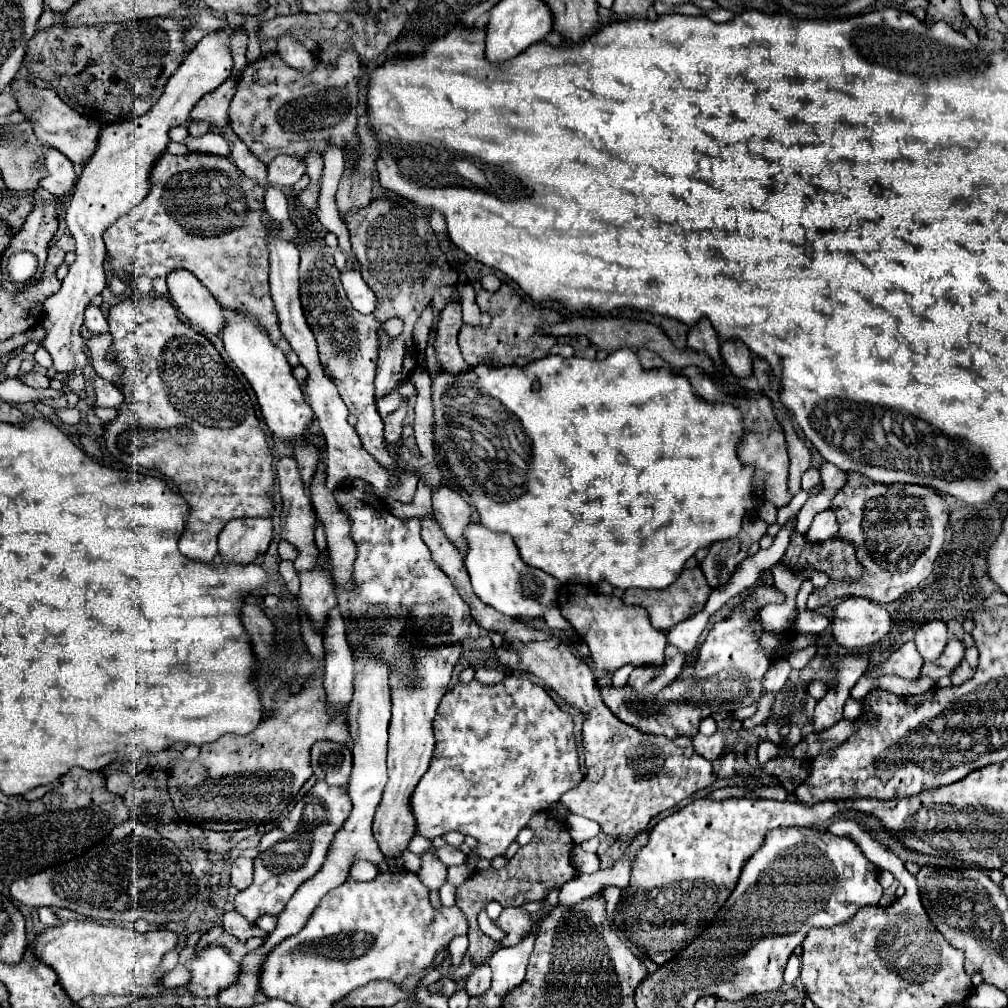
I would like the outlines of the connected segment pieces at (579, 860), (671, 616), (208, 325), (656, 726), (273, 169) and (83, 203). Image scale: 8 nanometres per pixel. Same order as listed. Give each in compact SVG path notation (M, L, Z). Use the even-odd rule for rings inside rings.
M578 844L572 848L572 864L576 866L576 870L582 872L596 872L600 870L600 858L598 854L592 852L584 852Z
M696 566L692 570L682 570L678 580L664 590L628 590L628 592L624 592L624 600L630 600L630 604L640 604L648 612L652 626L656 630L668 632L676 624L688 620L692 614L698 614L704 608L706 598L710 596L712 588L706 584L706 578L704 578L702 570ZM628 592L632 592L632 598L626 598Z
M176 270L168 276L170 298L174 300L186 322L202 336L220 336L224 330L224 310L216 298L200 284L194 274Z
M762 584L754 588L742 604L734 606L728 618L714 624L704 644L700 646L694 666L686 666L676 680L676 682L690 680L694 684L668 686L668 690L656 694L656 698L638 698L638 694L632 694L632 688L628 686L622 688L610 686L600 690L604 704L612 710L612 714L618 720L626 722L628 726L634 726L644 734L662 734L666 738L676 738L676 736L692 738L698 734L698 724L704 718L712 716L714 712L734 712L742 706L752 706L752 704L756 704L758 710L752 718L742 720L742 728L750 730L754 726L766 724L772 714L776 692L766 692L762 680L774 662L774 654L766 652L764 646L760 646L760 634L756 632L754 624L760 622L760 610L770 602L782 604L784 594L774 586Z
M278 156L268 166L268 184L274 182L298 182L306 172L304 160L294 160L290 156Z
M222 28L208 36L204 36L184 58L180 68L168 78L162 96L158 102L144 114L134 120L124 120L116 124L108 124L108 130L100 134L98 150L84 164L82 174L78 176L72 198L66 206L66 226L76 240L76 260L70 264L68 276L62 280L62 288L48 298L44 304L44 330L46 338L42 346L50 352L54 360L54 370L58 374L72 374L78 368L84 368L88 362L86 342L80 334L84 310L90 300L106 288L104 274L104 258L106 250L102 250L102 234L104 230L116 222L120 216L128 214L136 204L140 204L150 192L150 174L158 158L166 152L170 142L170 128L180 126L188 120L194 104L208 92L216 90L222 82L226 82L232 74L232 54L230 54L230 38L234 30Z

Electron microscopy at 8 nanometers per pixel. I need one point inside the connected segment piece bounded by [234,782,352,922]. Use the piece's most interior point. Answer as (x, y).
(294, 851)

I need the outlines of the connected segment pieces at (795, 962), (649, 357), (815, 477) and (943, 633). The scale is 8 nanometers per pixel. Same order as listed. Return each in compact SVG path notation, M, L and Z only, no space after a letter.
M792 954L792 958L786 964L786 972L784 972L784 980L786 984L792 984L796 978L800 976L800 958Z
M638 350L638 358L640 358L642 368L662 368L662 366L666 366L666 362L650 350Z
M808 468L802 476L802 488L812 488L816 484L820 484L822 478L820 478L820 470L818 468Z
M930 620L926 624L922 624L922 628L916 632L916 638L914 638L924 662L932 662L936 660L946 642L948 642L948 628L942 620Z

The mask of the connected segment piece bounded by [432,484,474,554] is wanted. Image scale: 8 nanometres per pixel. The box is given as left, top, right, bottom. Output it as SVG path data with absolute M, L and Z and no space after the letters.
M446 484L434 492L432 496L434 516L448 540L460 550L460 554L468 554L468 542L464 536L464 530L472 524L472 506Z

